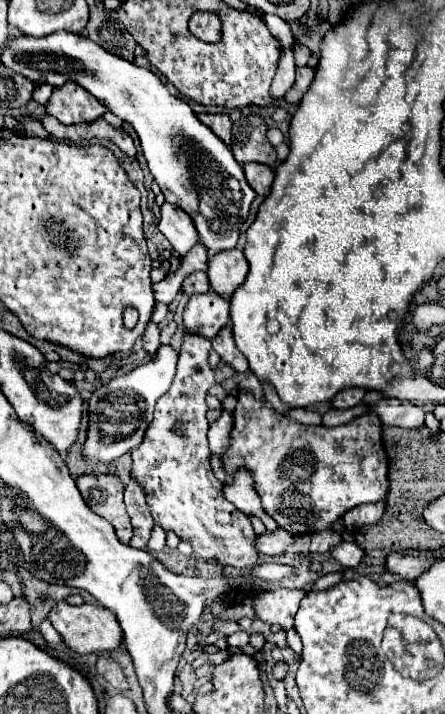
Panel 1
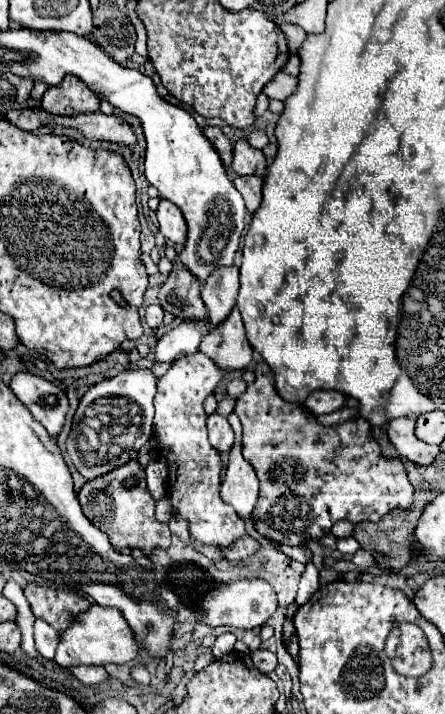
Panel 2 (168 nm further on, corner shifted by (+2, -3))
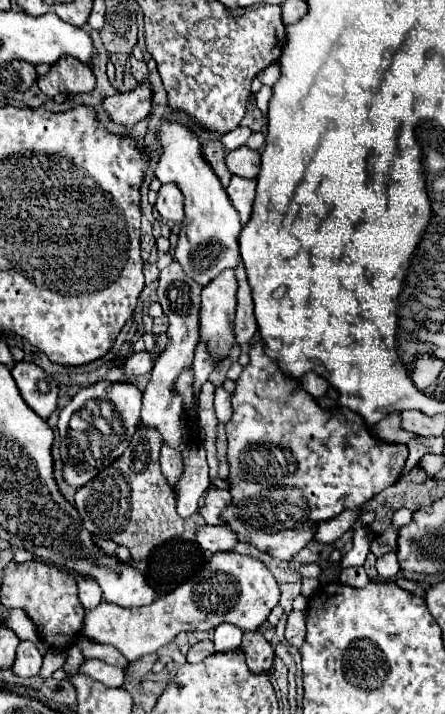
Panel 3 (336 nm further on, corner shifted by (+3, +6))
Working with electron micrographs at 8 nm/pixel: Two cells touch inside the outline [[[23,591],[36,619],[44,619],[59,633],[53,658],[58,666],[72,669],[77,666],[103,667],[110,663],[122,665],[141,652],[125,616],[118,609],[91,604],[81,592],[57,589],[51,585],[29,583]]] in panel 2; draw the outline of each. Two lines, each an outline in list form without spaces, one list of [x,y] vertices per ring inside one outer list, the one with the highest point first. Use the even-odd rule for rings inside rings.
[[[29,583],[23,591],[36,619],[44,619],[58,633],[70,625],[73,615],[91,606],[83,593],[57,589],[51,585]]]
[[[91,604],[78,615],[73,615],[70,625],[59,632],[59,642],[54,655],[58,666],[72,669],[77,666],[103,667],[106,664],[129,663],[141,652],[130,626],[118,609]]]

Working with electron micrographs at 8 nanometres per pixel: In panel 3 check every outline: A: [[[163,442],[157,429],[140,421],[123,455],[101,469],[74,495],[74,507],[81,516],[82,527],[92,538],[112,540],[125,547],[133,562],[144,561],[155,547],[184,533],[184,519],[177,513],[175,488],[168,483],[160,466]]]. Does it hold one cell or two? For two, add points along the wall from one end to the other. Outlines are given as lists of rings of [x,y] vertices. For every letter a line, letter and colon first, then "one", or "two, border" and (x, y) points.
A: one

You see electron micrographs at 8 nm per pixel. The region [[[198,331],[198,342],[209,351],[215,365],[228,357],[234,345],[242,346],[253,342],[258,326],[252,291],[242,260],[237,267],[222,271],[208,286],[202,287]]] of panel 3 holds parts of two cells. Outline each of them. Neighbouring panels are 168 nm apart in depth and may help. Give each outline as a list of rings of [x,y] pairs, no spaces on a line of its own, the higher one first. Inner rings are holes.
[[[242,260],[239,261],[237,267],[234,267],[234,273],[238,281],[234,332],[236,335],[236,344],[242,346],[245,345],[245,343],[253,342],[252,338],[256,331],[258,331],[258,326],[254,315],[252,291]]]
[[[234,268],[224,270],[206,287],[202,287],[201,308],[198,323],[198,342],[209,351],[213,364],[218,364],[228,357],[229,351],[236,344],[234,321],[236,317],[236,293],[238,281]]]

